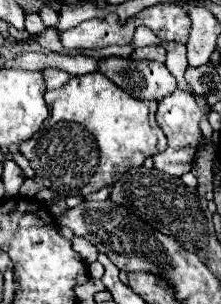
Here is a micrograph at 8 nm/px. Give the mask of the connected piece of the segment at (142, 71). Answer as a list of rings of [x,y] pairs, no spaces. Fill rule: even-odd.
[[[109,56],[99,62],[99,72],[137,100],[163,100],[177,88],[167,66],[157,60],[131,60]]]

